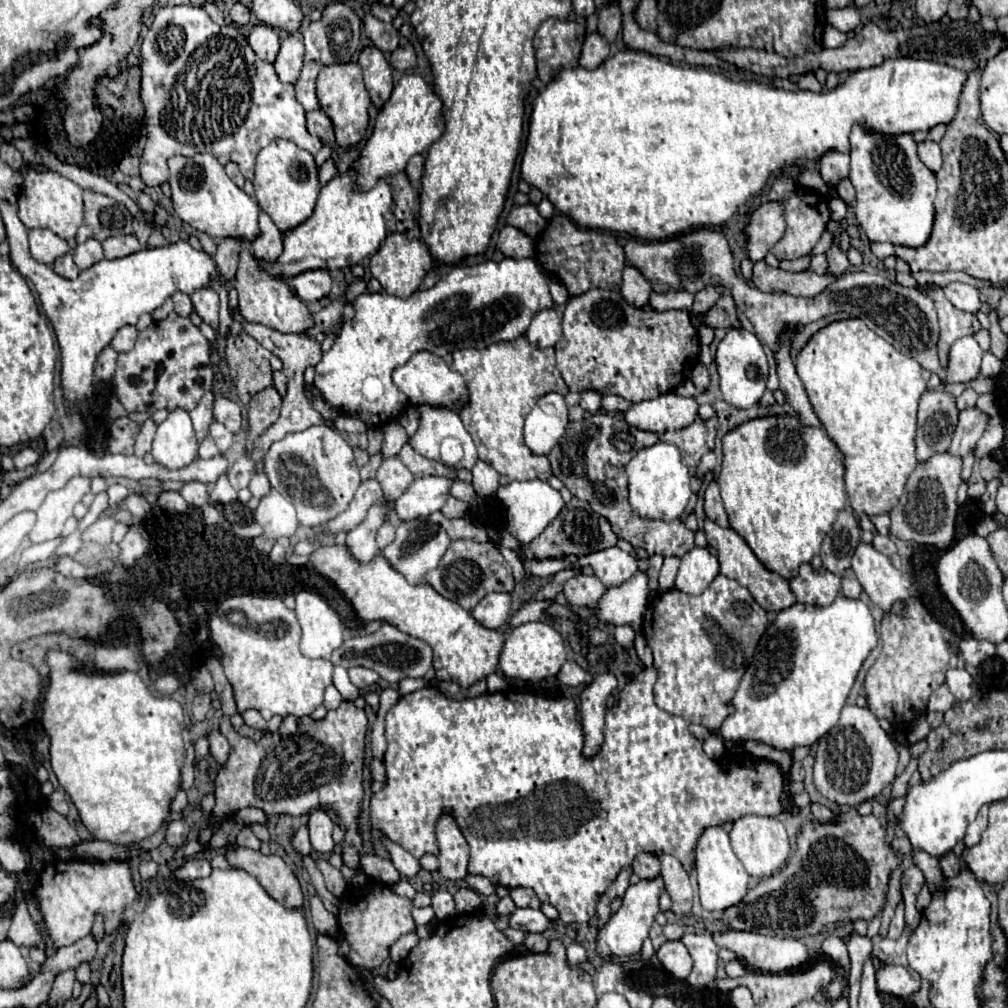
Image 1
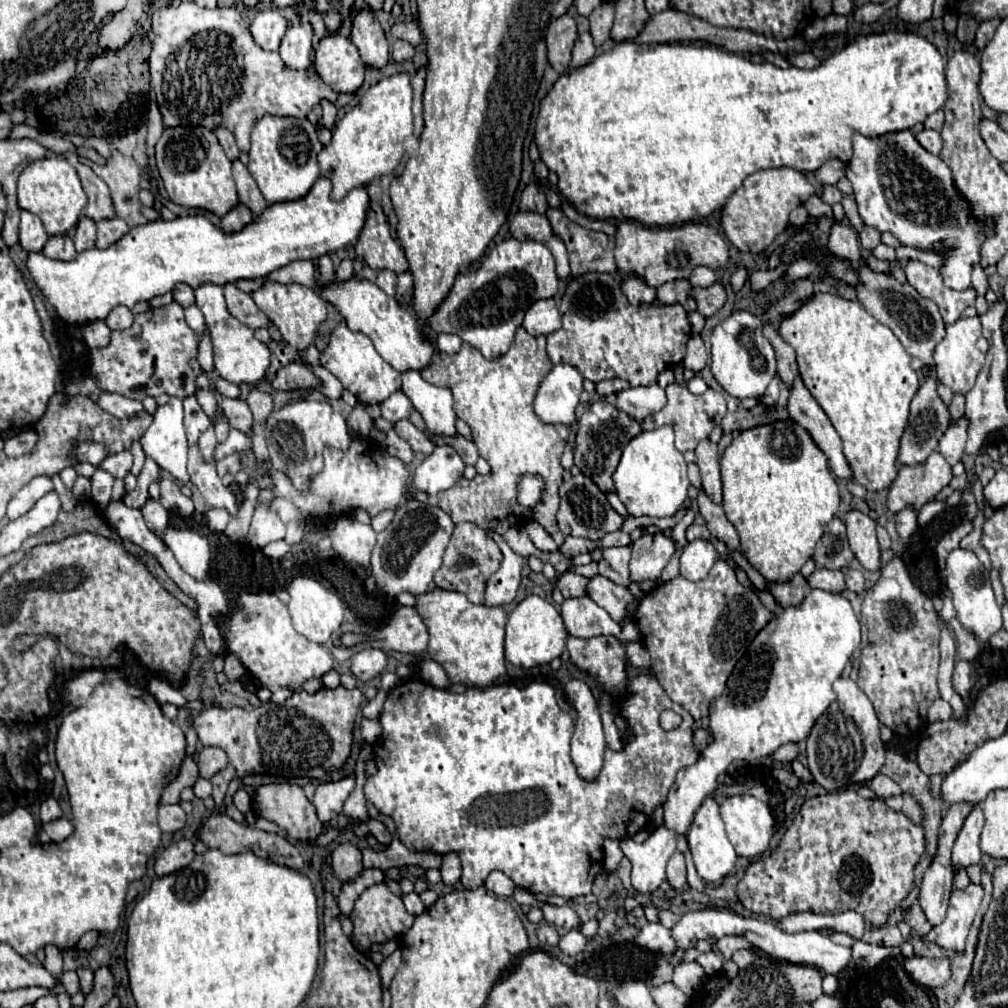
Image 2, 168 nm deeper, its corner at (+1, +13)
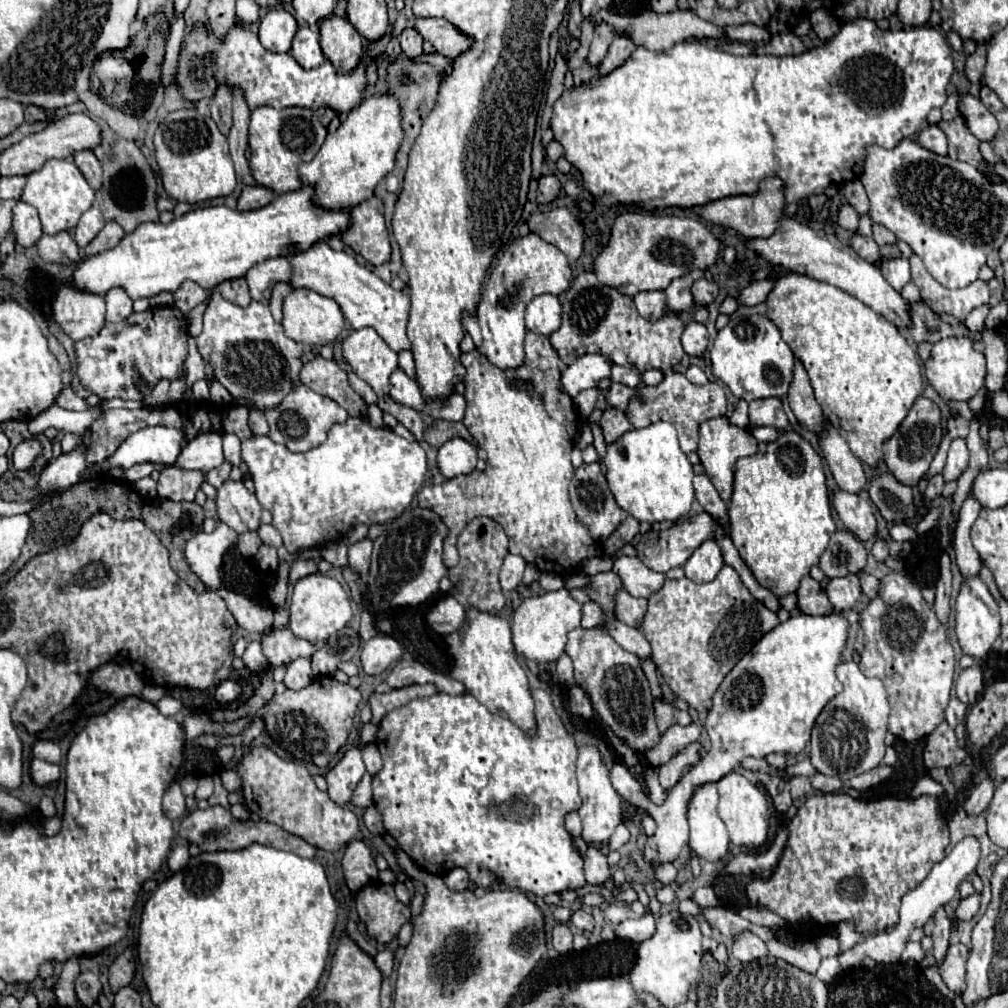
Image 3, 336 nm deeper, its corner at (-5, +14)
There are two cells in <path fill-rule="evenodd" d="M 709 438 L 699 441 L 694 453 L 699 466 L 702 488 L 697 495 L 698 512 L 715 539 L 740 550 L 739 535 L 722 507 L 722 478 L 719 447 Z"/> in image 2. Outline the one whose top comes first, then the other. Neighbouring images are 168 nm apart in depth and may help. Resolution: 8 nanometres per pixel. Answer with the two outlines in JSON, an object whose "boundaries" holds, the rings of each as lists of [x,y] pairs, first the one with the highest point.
{"boundaries":[[[[709,438],[699,441],[694,453],[695,464],[699,466],[702,490],[713,503],[722,504],[722,478],[720,472],[719,447]]],[[[700,489],[697,495],[698,512],[705,526],[715,539],[725,543],[730,548],[740,550],[739,535],[724,513],[722,504],[716,505],[711,501],[705,490]]]]}

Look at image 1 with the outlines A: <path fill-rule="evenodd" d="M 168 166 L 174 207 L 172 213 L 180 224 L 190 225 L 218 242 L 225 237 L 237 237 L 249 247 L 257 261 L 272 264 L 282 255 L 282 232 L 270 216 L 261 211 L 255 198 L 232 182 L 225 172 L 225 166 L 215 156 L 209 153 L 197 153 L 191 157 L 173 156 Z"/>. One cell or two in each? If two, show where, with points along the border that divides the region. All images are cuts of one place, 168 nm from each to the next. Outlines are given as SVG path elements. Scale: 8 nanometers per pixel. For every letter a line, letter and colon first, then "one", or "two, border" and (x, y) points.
A: two, border (261, 211), (258, 216), (260, 233), (246, 244)

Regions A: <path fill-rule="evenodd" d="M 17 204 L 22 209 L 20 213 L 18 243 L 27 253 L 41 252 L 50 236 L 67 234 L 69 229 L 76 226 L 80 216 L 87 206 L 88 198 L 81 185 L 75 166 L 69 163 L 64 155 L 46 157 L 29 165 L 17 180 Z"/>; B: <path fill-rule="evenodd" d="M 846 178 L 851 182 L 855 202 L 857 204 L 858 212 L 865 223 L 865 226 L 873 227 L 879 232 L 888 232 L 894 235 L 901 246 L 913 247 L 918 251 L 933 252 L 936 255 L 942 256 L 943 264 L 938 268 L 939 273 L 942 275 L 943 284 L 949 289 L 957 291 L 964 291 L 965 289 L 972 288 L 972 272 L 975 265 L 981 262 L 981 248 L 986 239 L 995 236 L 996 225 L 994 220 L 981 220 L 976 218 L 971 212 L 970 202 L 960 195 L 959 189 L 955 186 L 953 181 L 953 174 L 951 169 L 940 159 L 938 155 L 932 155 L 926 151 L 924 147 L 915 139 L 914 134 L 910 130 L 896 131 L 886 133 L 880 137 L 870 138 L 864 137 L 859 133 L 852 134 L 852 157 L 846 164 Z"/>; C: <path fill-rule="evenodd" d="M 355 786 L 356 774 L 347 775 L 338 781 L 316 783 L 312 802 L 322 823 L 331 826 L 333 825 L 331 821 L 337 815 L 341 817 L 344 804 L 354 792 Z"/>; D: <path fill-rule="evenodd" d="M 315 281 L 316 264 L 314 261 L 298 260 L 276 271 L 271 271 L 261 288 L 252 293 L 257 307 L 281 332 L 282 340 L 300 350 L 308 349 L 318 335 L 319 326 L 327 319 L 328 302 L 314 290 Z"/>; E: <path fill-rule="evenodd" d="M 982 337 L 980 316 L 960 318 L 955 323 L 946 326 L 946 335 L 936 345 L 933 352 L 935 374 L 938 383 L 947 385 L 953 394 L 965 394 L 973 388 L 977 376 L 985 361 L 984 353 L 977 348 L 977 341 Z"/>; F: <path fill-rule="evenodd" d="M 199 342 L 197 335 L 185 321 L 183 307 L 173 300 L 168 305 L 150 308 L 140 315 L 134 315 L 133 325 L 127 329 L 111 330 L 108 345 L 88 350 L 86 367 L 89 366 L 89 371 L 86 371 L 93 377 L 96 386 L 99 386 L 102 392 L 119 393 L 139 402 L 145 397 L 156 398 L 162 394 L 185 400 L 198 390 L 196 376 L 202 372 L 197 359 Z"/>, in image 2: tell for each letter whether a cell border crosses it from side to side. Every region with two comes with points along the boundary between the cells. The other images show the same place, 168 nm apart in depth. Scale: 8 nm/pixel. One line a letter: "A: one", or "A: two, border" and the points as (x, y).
A: two, border (22, 210), (28, 210), (36, 214), (49, 236)
B: one
C: one
D: two, border (265, 281), (295, 280), (298, 283), (313, 288)
E: one
F: one

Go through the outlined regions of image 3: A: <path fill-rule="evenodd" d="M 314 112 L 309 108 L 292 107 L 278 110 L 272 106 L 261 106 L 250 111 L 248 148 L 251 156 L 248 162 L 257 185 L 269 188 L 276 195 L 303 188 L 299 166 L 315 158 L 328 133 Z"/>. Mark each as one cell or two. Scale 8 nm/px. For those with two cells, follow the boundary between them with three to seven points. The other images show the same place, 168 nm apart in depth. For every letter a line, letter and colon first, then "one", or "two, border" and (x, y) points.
A: one

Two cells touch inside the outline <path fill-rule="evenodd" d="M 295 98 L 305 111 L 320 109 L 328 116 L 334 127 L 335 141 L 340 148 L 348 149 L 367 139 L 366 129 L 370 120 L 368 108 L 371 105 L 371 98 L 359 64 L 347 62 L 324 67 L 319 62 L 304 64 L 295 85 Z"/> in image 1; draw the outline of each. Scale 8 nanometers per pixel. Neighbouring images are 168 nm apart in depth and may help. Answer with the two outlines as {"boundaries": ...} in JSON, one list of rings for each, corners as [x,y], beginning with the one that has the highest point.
{"boundaries":[[[[310,62],[303,65],[300,77],[295,85],[296,101],[304,107],[305,111],[319,109],[316,97],[316,80],[323,66],[319,62]]],[[[347,62],[346,64],[331,64],[320,69],[316,80],[316,97],[319,109],[328,116],[334,127],[335,141],[340,148],[356,146],[361,140],[367,139],[368,108],[371,98],[363,79],[363,72],[359,64]]]]}

